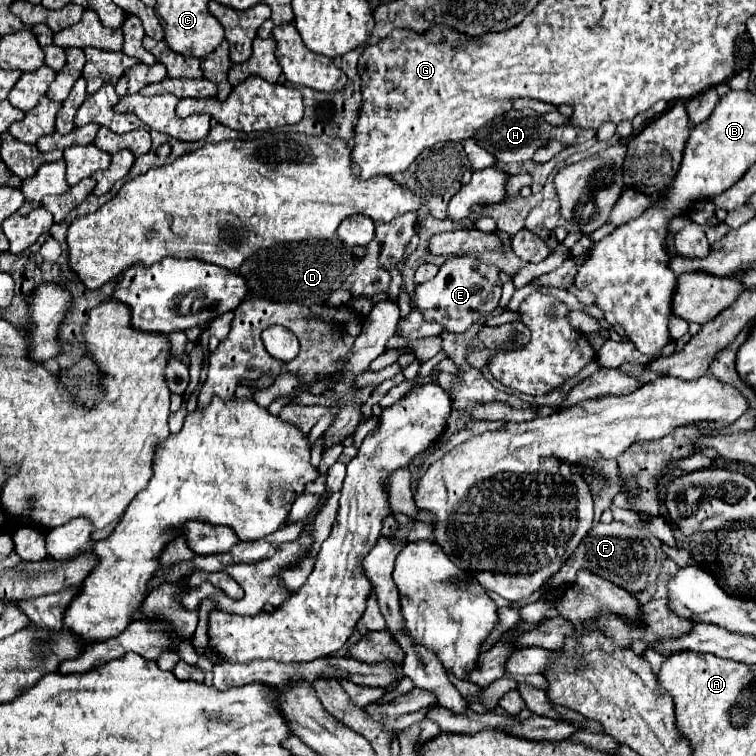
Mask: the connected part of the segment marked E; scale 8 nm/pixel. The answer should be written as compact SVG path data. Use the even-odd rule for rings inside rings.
M475 254L447 258L439 266L439 274L429 282L419 284L415 290L415 306L423 312L425 320L429 322L437 320L449 332L465 332L477 320L483 322L485 318L489 318L497 308L499 298L501 298L499 268L489 262L481 262Z

